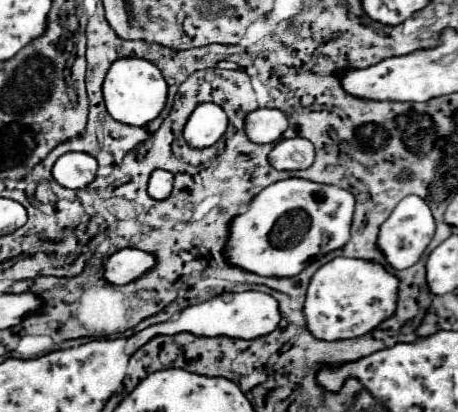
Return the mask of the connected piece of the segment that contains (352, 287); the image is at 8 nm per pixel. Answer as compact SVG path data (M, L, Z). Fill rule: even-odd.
M333 258L331 262L323 264L311 278L303 308L307 328L319 340L363 336L395 314L397 290L399 278L387 272L383 264L361 258Z

